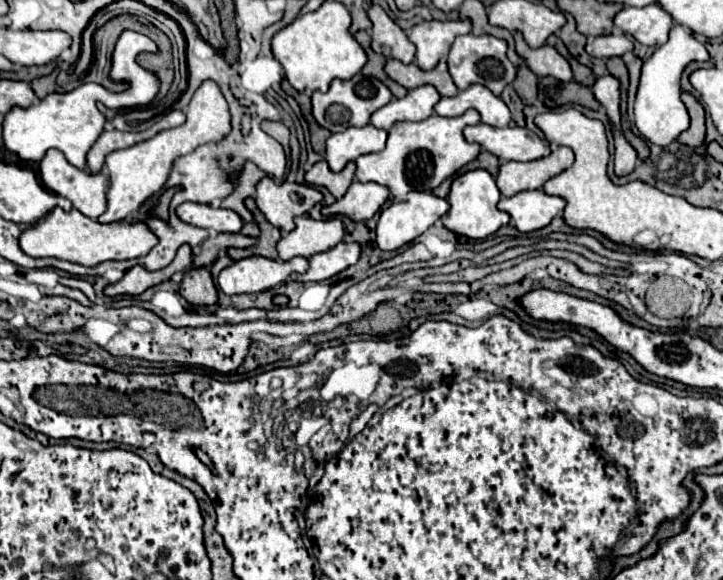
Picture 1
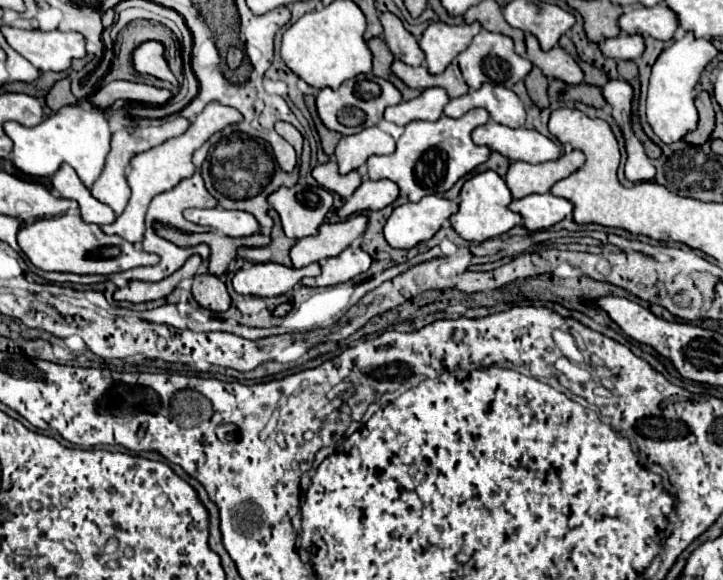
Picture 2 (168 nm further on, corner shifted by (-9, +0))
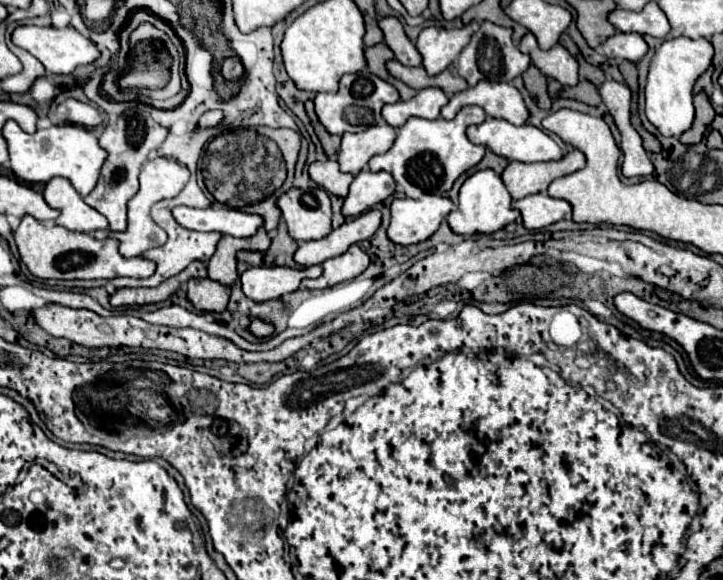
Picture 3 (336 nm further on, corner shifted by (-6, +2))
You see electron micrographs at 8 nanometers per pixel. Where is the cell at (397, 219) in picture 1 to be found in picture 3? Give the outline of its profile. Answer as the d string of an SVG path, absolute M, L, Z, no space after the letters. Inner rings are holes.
M439 195L393 199L387 237L397 245L417 245L429 239L453 209L453 201Z

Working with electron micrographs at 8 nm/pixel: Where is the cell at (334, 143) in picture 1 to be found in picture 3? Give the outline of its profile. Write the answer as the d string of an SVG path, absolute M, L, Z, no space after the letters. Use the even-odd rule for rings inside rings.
M373 125L361 133L345 133L339 147L339 167L345 173L357 175L373 155L389 151L395 143L395 129L389 125Z

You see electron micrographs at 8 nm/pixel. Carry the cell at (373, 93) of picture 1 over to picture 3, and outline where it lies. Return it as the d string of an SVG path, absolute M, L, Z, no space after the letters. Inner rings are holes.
M363 71L363 83L359 91L359 77L343 77L339 83L337 93L317 93L313 103L315 103L315 113L323 127L329 133L359 133L371 125L377 125L381 121L381 107L385 103L397 103L399 101L399 91L383 81L377 75L371 75L369 71Z

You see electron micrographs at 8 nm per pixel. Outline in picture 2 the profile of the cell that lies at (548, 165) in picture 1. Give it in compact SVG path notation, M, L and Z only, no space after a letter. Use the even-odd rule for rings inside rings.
M576 149L566 151L558 161L546 161L538 165L514 161L506 173L506 183L514 199L522 199L532 193L548 193L556 181L566 179L582 165L584 153Z

